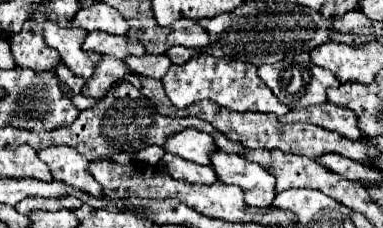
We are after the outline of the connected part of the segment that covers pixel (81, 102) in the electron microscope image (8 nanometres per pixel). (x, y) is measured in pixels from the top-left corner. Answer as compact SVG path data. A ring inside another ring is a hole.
M61 83L61 87L63 87L63 91L65 91L65 95L69 95L71 97L71 101L73 101L73 105L77 107L77 109L91 109L93 105L97 105L97 101L99 99L95 99L95 97L87 97L87 95L73 95L67 87L65 87L65 83Z

